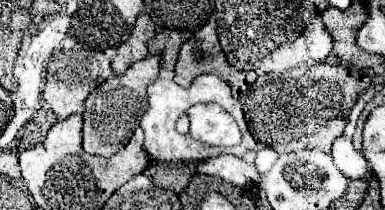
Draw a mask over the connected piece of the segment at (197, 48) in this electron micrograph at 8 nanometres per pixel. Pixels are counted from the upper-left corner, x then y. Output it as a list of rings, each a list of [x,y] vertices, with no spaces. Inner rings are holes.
[[[212,16],[206,20],[204,26],[200,26],[200,28],[192,34],[192,38],[190,38],[186,44],[182,44],[180,56],[178,56],[178,64],[176,64],[176,70],[174,70],[174,72],[176,72],[176,76],[174,76],[176,84],[180,84],[180,86],[184,86],[184,88],[186,88],[196,76],[200,76],[200,74],[218,74],[224,82],[230,84],[232,94],[234,94],[236,98],[240,98],[244,92],[248,92],[250,86],[252,86],[252,82],[256,80],[256,74],[254,74],[254,72],[238,72],[238,70],[234,70],[234,68],[228,64],[228,60],[226,60],[226,56],[224,56],[224,52],[222,52],[222,48],[220,48],[220,44],[218,44],[218,38],[216,38],[216,20],[214,20]]]

